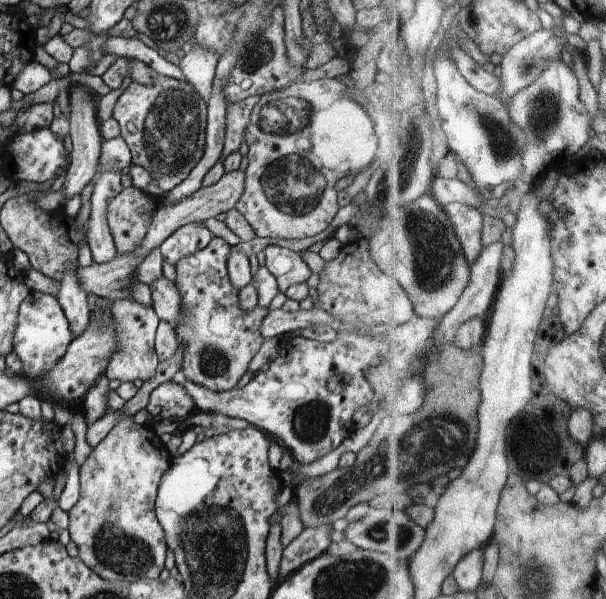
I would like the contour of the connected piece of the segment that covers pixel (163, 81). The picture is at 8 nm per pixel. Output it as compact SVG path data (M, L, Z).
M158 75L154 86L142 86L131 82L120 98L116 100L112 118L120 125L121 135L131 152L131 162L146 168L152 174L152 180L165 193L174 190L180 182L188 178L188 174L202 156L206 148L207 105L193 85L188 82Z

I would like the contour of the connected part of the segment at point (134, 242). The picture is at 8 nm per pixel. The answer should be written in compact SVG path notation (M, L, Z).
M134 186L123 188L106 206L106 222L117 250L117 254L130 254L142 246L142 240L148 232L148 226L154 218L157 207L146 196L146 192Z

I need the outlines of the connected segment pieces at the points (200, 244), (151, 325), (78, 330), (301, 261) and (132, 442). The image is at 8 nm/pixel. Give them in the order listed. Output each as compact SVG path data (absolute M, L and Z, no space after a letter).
M203 221L192 222L182 225L171 234L160 245L160 250L164 260L175 266L178 260L206 248L212 237L214 234L209 232Z
M124 298L111 303L111 313L116 322L118 346L116 346L116 352L108 360L105 376L109 381L116 379L121 380L122 383L134 382L134 380L140 380L140 382L152 380L159 363L155 351L155 334L161 322L158 315L152 307L146 308L134 299L124 300Z
M74 268L66 270L59 282L58 302L68 318L72 334L75 337L80 336L82 332L86 332L91 317L92 308L88 305L88 295L86 292L82 292L80 280L78 280Z
M279 245L266 246L266 248L264 248L264 254L266 257L265 266L276 277L279 292L283 294L290 286L306 283L316 264L316 262L308 260L303 253L292 251Z
M126 416L126 418L120 418L118 420L118 424L112 427L110 430L110 434L95 446L92 450L92 454L88 456L88 459L82 464L82 467L79 468L79 481L80 481L80 498L78 502L74 505L72 510L69 510L69 524L68 524L68 532L71 534L71 540L78 547L78 557L92 572L95 572L103 578L104 580L108 580L108 582L132 582L136 580L142 579L158 579L160 577L160 573L164 569L164 559L166 558L166 533L162 526L160 526L160 522L156 520L156 514L154 514L154 502L157 497L158 487L160 484L160 479L162 475L168 468L170 468L170 462L172 460L172 456L168 451L165 443L161 441L161 437L157 435L157 429L149 429L146 425L138 425L134 422L134 418L130 418L130 416Z

